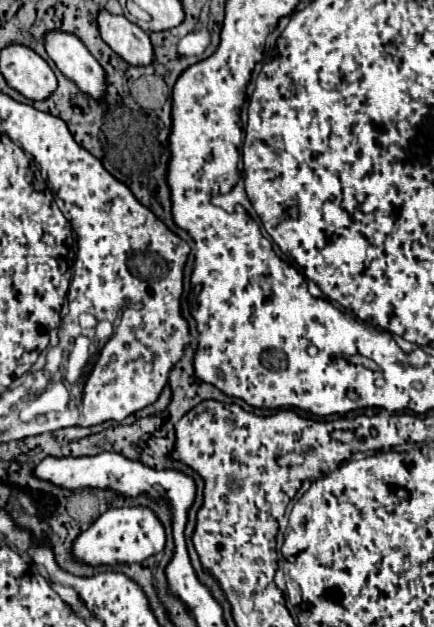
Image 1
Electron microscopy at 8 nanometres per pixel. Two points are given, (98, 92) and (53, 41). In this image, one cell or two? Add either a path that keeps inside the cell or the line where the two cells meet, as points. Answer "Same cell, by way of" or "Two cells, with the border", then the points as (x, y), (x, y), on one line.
Same cell, by way of (77, 63)

